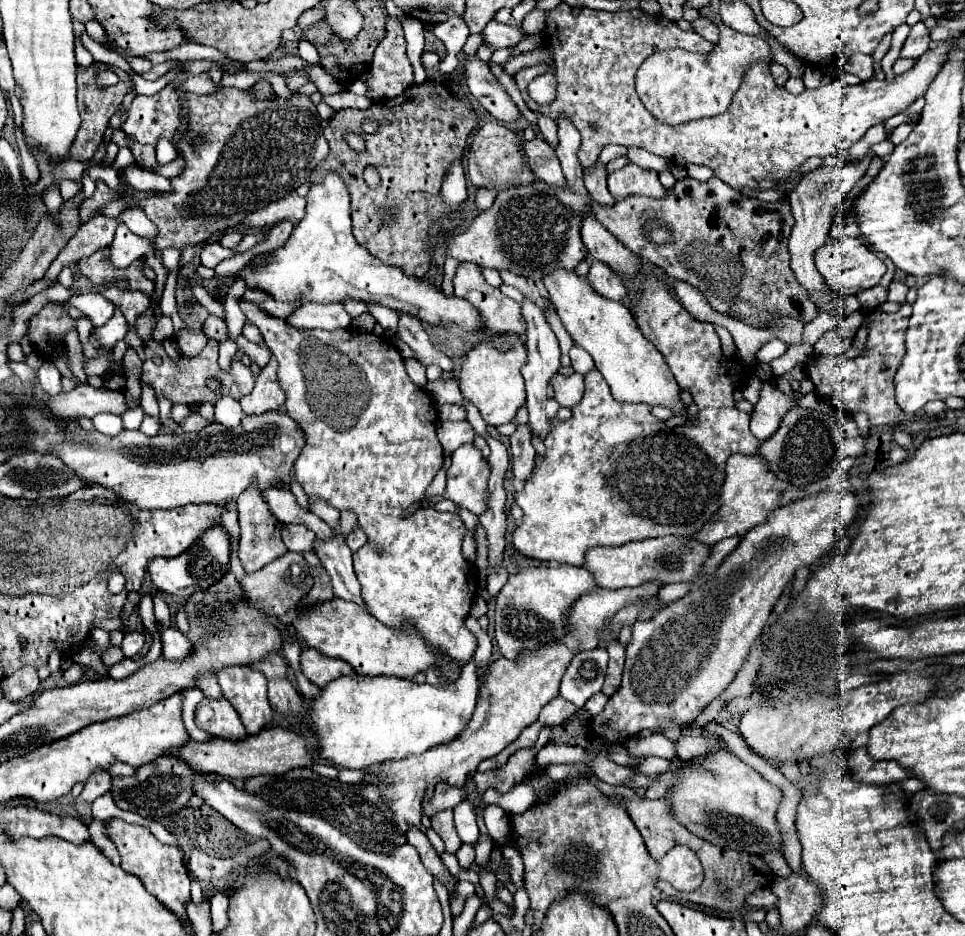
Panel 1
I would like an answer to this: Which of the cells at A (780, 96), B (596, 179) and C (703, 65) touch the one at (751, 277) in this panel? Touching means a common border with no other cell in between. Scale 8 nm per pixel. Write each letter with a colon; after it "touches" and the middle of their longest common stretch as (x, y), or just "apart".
A: touches (727, 183)
B: touches (603, 205)
C: apart

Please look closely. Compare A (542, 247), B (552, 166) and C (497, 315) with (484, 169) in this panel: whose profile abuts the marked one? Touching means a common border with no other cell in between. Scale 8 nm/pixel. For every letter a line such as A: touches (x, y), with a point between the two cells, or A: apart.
A: touches (517, 185)
B: touches (527, 161)
C: apart

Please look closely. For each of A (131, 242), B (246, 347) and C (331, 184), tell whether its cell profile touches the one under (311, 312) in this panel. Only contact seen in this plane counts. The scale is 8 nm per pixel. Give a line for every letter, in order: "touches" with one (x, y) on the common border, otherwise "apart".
A: apart
B: apart
C: touches (321, 302)

